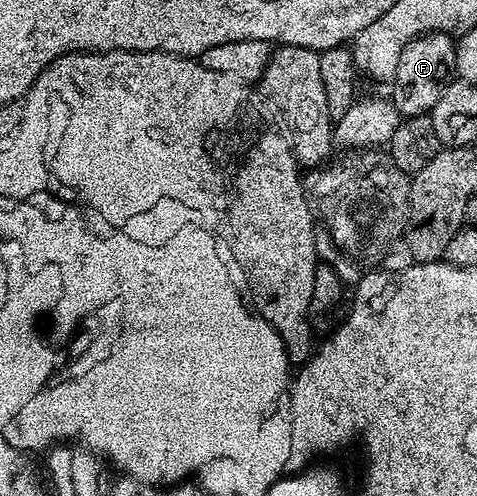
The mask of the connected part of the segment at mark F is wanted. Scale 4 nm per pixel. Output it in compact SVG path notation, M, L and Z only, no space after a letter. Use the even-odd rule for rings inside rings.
M422 34L414 38L401 52L397 60L397 72L389 83L391 103L399 109L403 118L418 114L430 115L431 109L441 100L441 92L456 77L455 73L456 39L450 34Z

